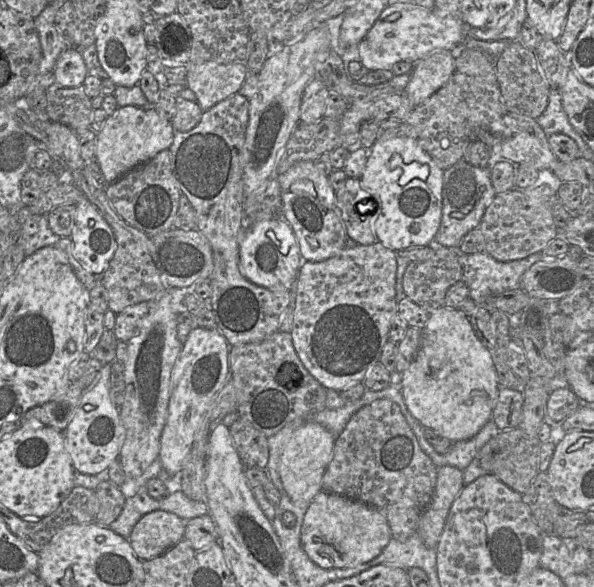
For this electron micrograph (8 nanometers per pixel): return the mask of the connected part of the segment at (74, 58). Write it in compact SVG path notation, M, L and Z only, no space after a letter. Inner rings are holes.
M71 47L61 52L54 67L54 82L63 87L78 87L83 84L87 73L81 50Z

